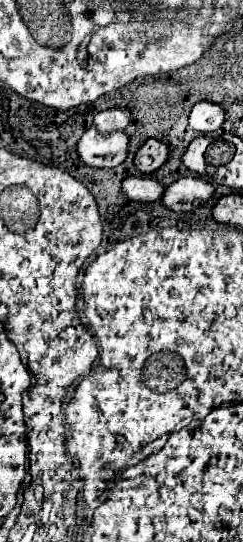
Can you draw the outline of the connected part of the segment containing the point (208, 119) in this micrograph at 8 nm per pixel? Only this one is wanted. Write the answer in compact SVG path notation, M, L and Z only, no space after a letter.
M197 102L189 114L189 126L197 132L215 132L225 122L225 110L213 102Z

